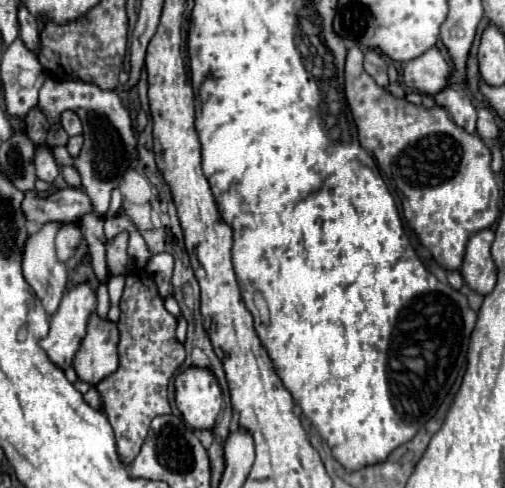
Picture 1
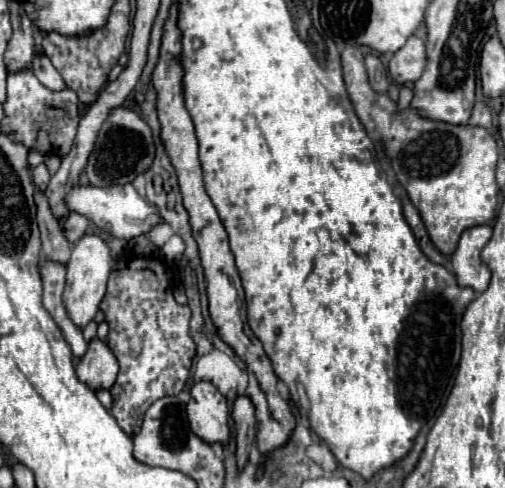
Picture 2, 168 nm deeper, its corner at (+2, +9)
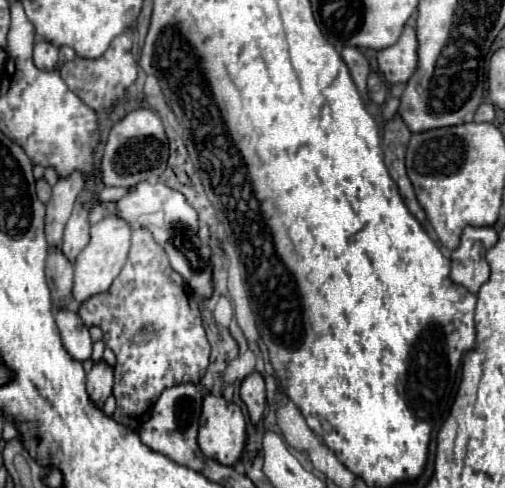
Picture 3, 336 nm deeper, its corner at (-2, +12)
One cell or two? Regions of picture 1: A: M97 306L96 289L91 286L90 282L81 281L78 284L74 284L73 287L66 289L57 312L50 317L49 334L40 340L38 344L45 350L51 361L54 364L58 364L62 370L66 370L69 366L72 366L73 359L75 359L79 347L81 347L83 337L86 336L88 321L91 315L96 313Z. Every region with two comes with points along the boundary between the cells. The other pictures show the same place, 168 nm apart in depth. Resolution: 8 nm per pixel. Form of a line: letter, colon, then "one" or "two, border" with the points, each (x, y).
A: one

